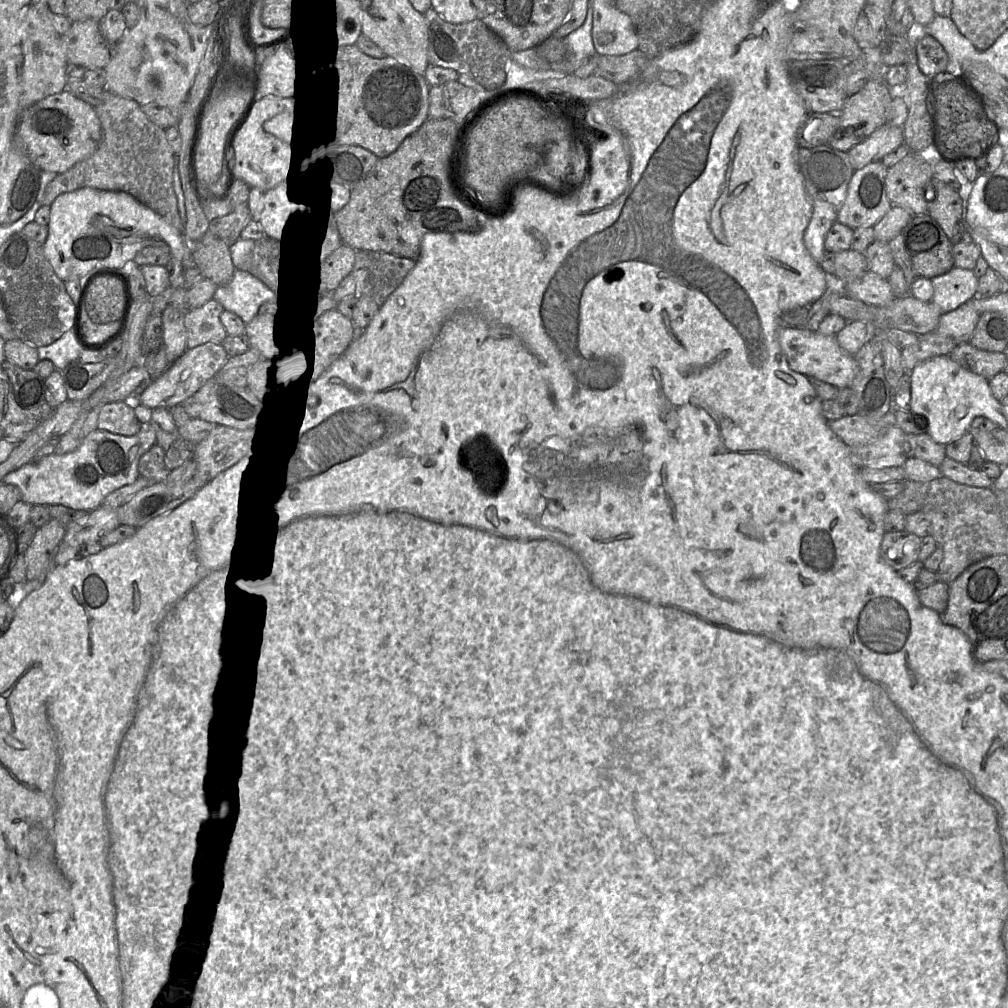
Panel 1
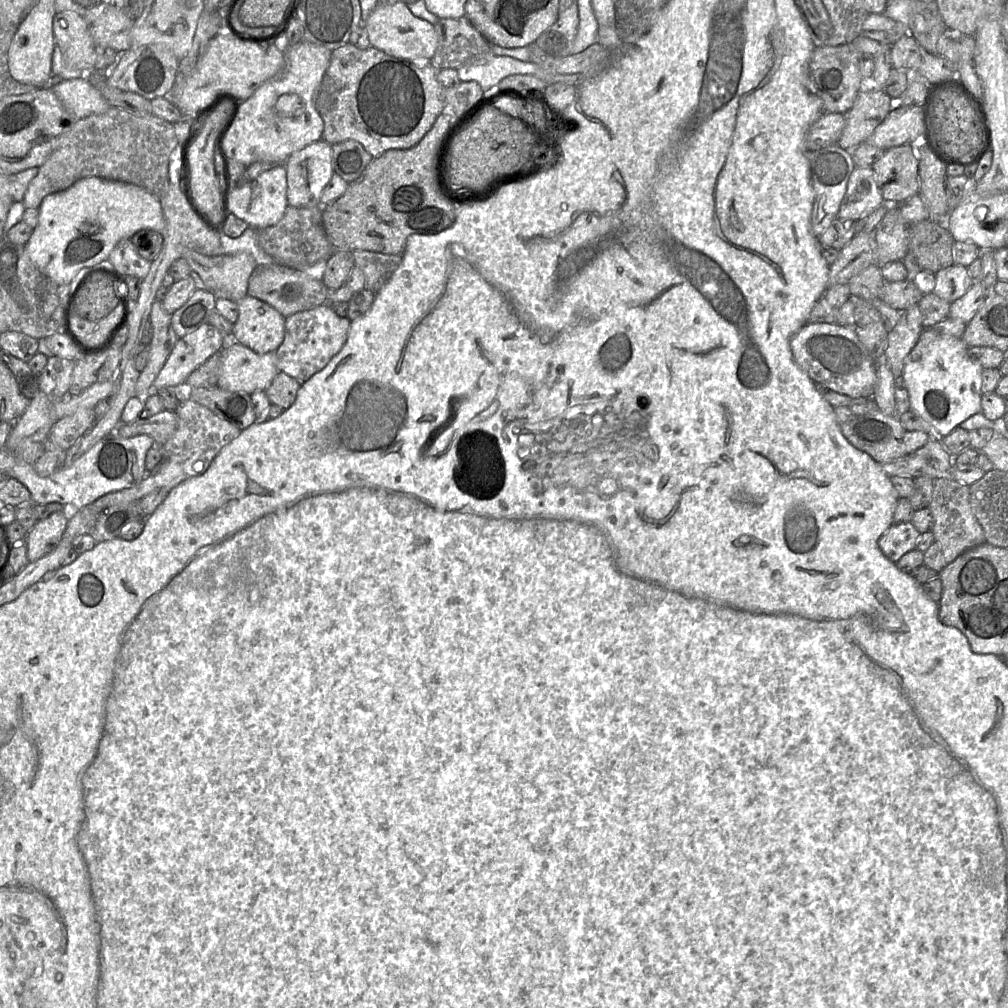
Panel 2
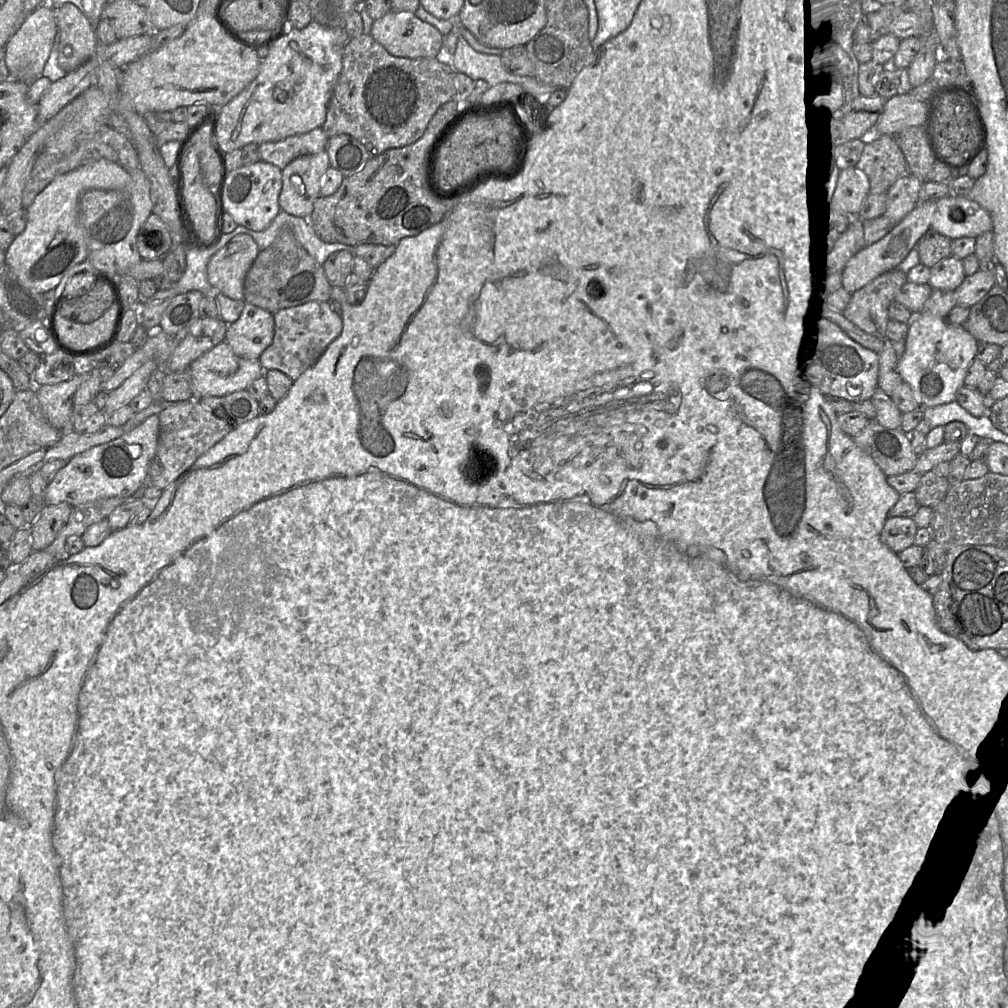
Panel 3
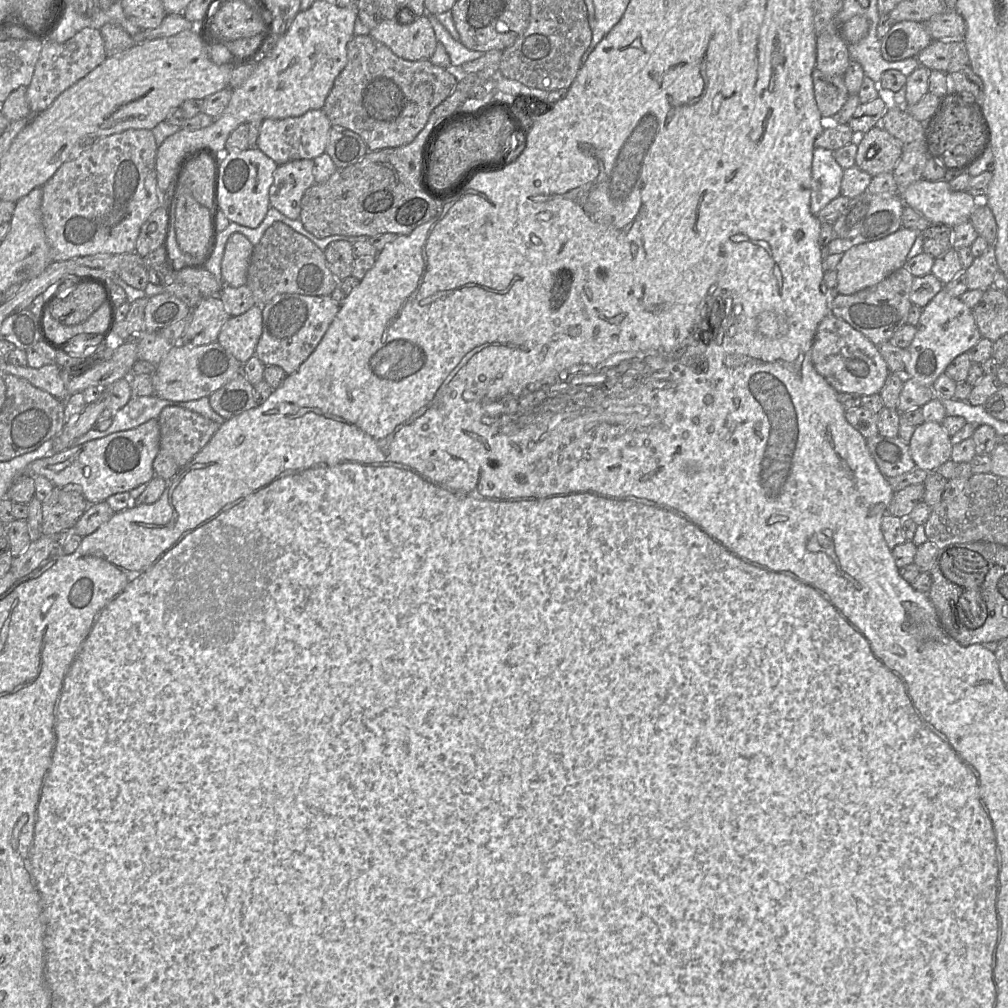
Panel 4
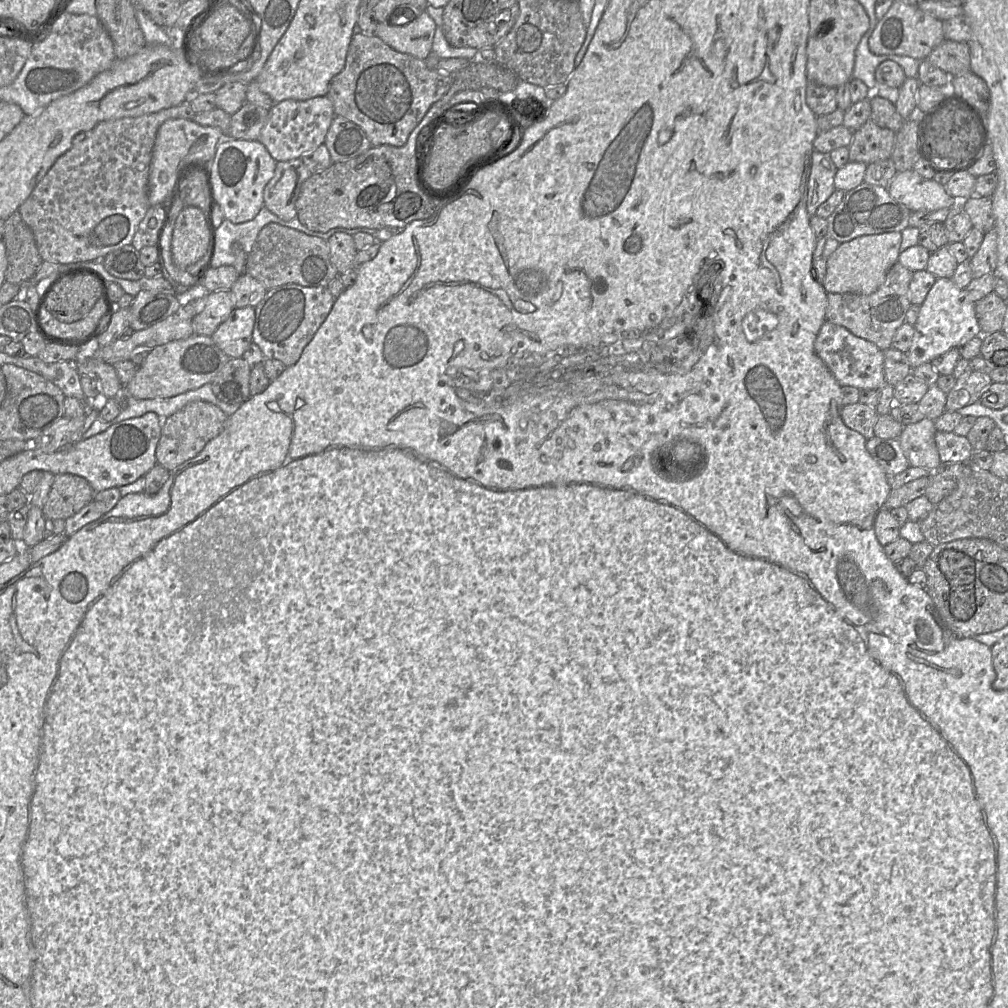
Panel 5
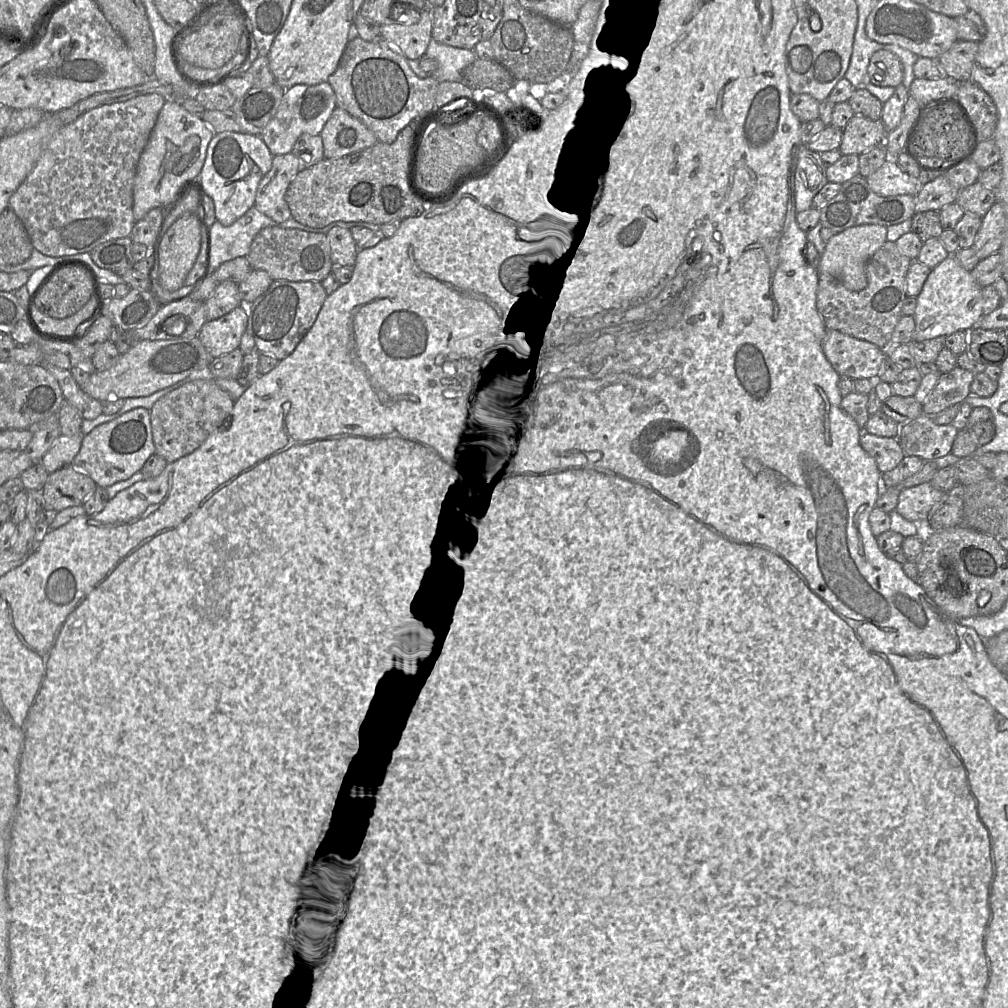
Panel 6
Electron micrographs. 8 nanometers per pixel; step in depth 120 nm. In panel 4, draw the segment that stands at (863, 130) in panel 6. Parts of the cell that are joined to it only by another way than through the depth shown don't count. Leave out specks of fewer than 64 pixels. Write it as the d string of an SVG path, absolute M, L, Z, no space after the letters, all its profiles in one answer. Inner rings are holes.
M881 125L871 128L857 138L855 166L871 177L893 172L899 161L903 145Z

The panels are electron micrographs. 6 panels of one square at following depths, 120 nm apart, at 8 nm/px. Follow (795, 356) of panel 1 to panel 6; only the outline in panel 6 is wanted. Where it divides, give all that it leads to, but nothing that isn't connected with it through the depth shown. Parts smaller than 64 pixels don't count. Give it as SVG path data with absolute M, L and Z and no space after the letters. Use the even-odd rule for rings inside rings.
M826 330L822 349L836 372L852 379L878 380L886 358L875 344L836 330Z

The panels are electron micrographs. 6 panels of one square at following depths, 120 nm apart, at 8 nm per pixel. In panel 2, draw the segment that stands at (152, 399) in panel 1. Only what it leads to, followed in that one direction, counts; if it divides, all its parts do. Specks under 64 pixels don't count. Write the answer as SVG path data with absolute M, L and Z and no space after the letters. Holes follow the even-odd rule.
M209 323L179 338L150 386L149 394L157 394L163 387L181 386L194 370L219 353L225 345L223 335Z

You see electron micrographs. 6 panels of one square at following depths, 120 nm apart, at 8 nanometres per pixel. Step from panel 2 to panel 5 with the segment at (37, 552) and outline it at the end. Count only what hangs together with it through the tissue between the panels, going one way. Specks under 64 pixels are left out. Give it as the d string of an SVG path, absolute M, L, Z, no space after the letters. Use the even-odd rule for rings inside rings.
M58 474L42 508L48 520L66 520L93 500L94 491L83 477L73 474Z

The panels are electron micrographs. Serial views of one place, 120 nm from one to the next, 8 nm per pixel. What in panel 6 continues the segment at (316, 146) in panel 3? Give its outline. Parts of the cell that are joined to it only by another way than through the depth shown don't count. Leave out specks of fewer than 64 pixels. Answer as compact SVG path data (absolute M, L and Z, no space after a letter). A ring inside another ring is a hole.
M329 82L316 85L297 84L285 89L282 101L260 136L272 155L291 153L302 134L320 135L325 123L336 108L336 96Z

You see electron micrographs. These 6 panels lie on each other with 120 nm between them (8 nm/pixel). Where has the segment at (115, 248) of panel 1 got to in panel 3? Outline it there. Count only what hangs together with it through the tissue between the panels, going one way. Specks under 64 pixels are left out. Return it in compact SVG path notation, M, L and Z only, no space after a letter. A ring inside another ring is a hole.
M106 159L89 162L75 170L57 176L35 197L32 204L25 208L26 228L15 236L11 245L5 250L5 263L15 273L19 281L29 289L43 294L56 288L71 268L88 258L88 237L78 219L78 202L81 195L88 190L128 192L131 191L132 184L132 177L122 166ZM250 235L233 237L208 262L207 277L213 291L234 300L244 300L245 277L259 252Z

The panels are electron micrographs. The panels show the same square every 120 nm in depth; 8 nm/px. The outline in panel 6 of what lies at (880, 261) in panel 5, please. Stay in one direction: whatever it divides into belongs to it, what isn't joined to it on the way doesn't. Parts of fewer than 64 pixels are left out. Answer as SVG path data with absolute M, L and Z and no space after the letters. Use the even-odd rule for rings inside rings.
M864 224L845 229L834 234L827 242L820 261L817 265L818 273L828 274L838 280L851 291L860 291L867 286L865 266L872 255L887 240L887 227L874 224Z

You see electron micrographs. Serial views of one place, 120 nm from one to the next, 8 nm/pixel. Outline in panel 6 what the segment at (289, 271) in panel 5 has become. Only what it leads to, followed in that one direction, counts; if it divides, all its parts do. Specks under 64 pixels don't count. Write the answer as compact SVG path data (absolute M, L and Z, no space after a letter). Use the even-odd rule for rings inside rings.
M266 227L254 237L246 258L252 269L263 270L272 280L319 281L332 272L327 235L296 228Z

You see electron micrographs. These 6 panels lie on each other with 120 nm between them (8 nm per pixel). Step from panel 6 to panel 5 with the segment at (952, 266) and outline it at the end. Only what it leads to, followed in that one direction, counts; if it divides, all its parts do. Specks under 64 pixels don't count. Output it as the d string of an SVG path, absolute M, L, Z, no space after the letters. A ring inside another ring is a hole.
M937 278L920 305L919 315L914 324L915 333L907 359L911 368L916 368L946 353L959 348L974 337L982 335L975 314L975 303L971 302L965 290L958 288L951 278Z

